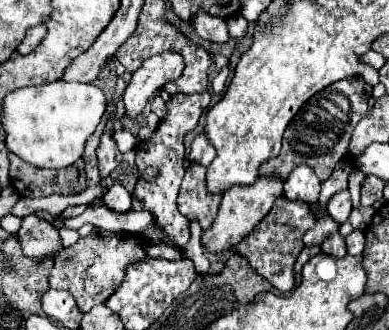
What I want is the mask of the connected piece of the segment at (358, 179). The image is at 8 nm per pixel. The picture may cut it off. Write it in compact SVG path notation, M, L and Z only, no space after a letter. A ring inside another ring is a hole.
M353 170L349 174L349 192L351 192L355 208L361 206L361 184L363 184L363 180L365 180L365 174L361 170Z

